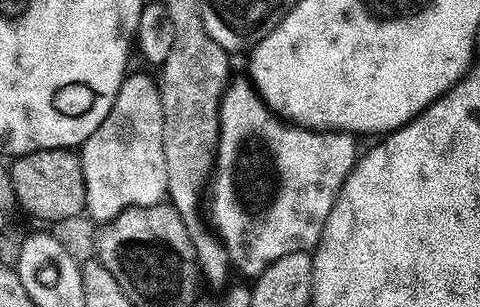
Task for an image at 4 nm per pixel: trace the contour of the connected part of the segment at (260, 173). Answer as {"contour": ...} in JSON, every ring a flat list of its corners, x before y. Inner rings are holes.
{"contour":[[239,79,233,80,224,93,224,102,220,108,220,150,216,156,216,171,214,174,214,184,210,189,210,205,212,201,212,217,216,220,214,224,215,232,221,241,224,242,228,252,228,260,231,268,240,273,245,273,249,279,261,277,267,269,278,259,283,259,285,255,294,255,295,253,307,253,315,250,319,245,326,223,336,206,336,200,340,198,340,192,344,190,344,185,348,182,348,177,356,168,358,152,356,153,355,136,346,133,317,133,311,129,301,129,279,117,277,117,261,100,260,94,256,92,256,86,251,80]]}

